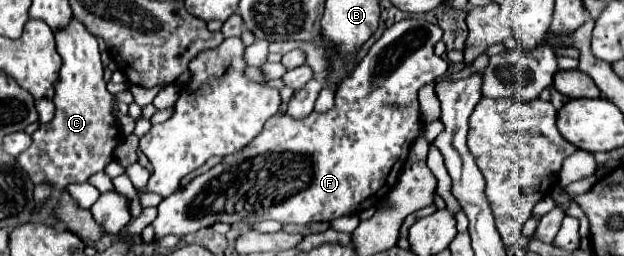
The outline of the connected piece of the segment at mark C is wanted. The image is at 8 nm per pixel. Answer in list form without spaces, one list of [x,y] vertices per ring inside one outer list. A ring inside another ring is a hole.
[[[71,17],[71,21],[55,31],[57,51],[63,59],[61,79],[55,85],[55,119],[49,125],[41,125],[31,137],[33,143],[27,151],[17,157],[17,163],[27,171],[29,179],[37,183],[53,183],[57,191],[69,183],[85,183],[97,171],[113,159],[117,147],[119,127],[113,113],[113,95],[107,91],[103,81],[103,65],[99,57],[97,37],[87,27]]]

